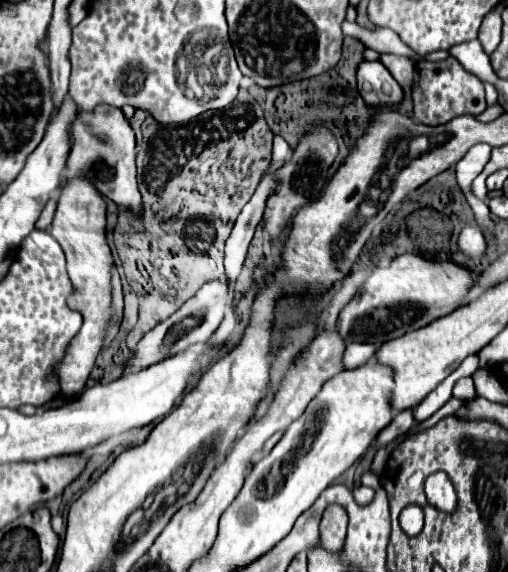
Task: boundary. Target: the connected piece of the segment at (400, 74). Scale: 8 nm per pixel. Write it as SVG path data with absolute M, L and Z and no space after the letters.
M382 54L380 56L380 62L388 68L388 72L394 76L394 80L406 88L406 86L412 86L412 76L414 76L414 62L408 60L408 58L400 58L400 56L394 56L394 54Z

